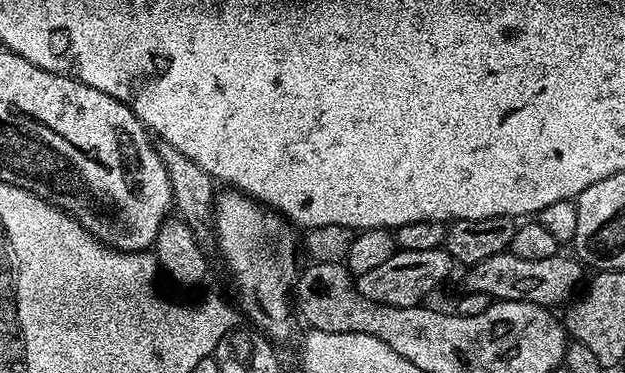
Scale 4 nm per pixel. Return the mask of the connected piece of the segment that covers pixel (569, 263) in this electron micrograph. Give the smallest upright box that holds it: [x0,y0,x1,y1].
[466,250,583,309]

